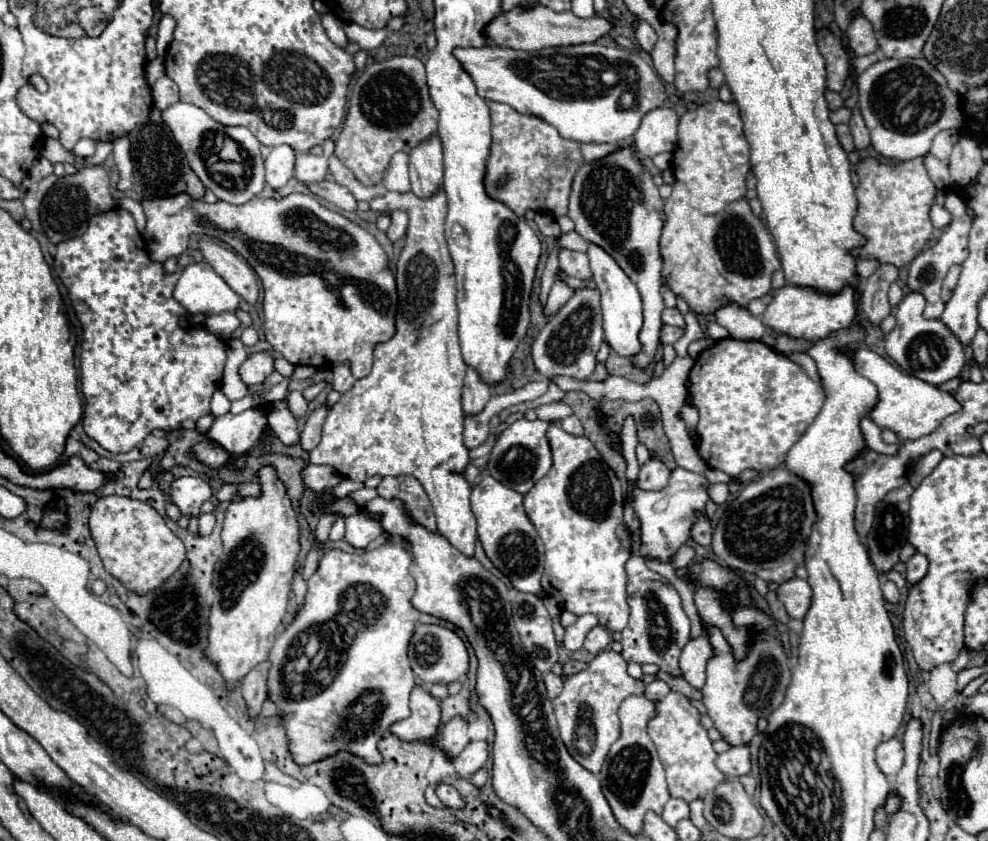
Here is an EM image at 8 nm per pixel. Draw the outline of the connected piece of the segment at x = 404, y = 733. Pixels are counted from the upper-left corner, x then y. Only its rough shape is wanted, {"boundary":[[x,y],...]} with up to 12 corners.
{"boundary":[[411,692],[411,716],[389,730],[403,742],[437,744],[441,702]]}

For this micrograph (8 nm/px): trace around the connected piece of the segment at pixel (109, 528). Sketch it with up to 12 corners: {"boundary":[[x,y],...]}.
{"boundary":[[99,498],[89,530],[105,570],[139,594],[185,560],[141,500]]}

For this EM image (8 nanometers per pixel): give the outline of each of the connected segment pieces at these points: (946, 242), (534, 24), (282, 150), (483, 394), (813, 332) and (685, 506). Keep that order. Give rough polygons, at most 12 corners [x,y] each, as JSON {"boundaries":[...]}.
{"boundaries":[[[949,190],[951,222],[909,266],[907,284],[927,300],[925,318],[943,314],[941,284],[969,254],[971,218]],[[571,10],[497,14],[485,38],[513,50],[591,44],[613,30]],[[271,148],[265,160],[267,184],[285,186],[295,170],[295,150]],[[467,368],[463,412],[477,414],[491,396],[481,376]],[[783,286],[761,320],[773,334],[815,340],[851,326],[853,290]],[[675,468],[659,492],[633,484],[639,554],[671,562],[705,512],[707,478]]]}

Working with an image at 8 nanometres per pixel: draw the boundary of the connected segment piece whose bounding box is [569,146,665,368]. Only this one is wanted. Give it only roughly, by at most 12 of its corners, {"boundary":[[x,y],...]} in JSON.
{"boundary":[[633,146],[577,170],[575,232],[641,292],[645,368],[659,346],[665,212]]}

